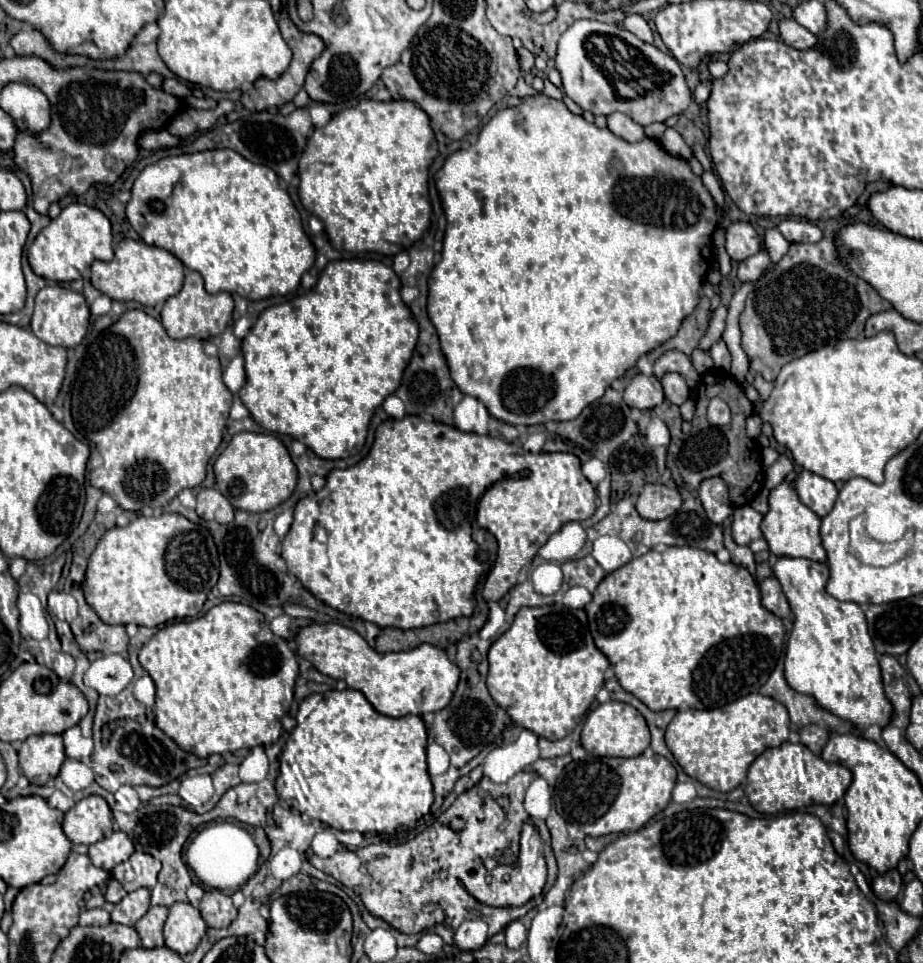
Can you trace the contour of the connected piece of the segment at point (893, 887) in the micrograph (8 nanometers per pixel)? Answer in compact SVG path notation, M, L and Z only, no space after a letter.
M889 870L887 874L881 874L873 880L873 892L881 898L881 900L887 900L887 902L893 902L899 898L903 890L903 882L901 882L901 876L897 870Z

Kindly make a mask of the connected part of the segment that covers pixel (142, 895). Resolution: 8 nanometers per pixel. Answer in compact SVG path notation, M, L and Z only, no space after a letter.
M139 888L135 892L129 892L119 904L115 904L111 912L111 922L133 926L147 910L149 910L149 890Z

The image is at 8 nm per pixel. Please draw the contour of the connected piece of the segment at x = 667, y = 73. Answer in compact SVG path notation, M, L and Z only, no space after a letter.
M577 20L561 34L555 66L563 78L563 92L591 114L623 112L647 126L681 114L691 104L691 90L679 62L617 24Z

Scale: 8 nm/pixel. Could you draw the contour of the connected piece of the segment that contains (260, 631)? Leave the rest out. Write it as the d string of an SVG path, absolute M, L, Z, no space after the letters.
M221 602L201 618L161 628L141 648L139 662L157 686L154 705L156 726L179 748L199 758L277 742L281 736L281 718L291 706L299 676L297 656L289 650L287 642L269 632L261 612L239 602Z

